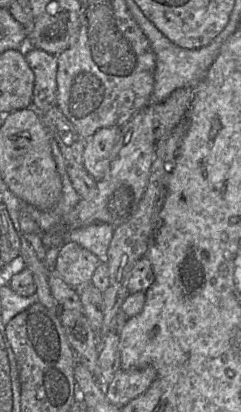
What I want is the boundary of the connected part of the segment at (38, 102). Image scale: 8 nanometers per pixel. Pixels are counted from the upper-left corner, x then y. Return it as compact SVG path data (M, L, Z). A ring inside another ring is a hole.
M26 48L25 60L34 73L32 107L41 114L56 105L57 55L36 48Z

